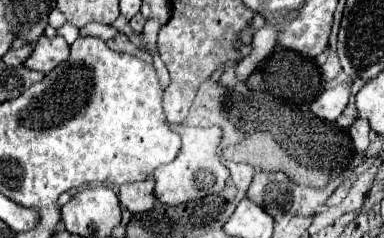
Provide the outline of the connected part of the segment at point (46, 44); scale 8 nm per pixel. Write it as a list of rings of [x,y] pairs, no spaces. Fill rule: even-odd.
[[[42,36],[38,40],[38,44],[34,46],[32,56],[24,62],[24,66],[30,70],[40,70],[40,72],[48,74],[60,62],[64,62],[68,58],[68,54],[70,54],[70,46],[66,44],[66,40],[62,36],[56,36],[56,38]]]

